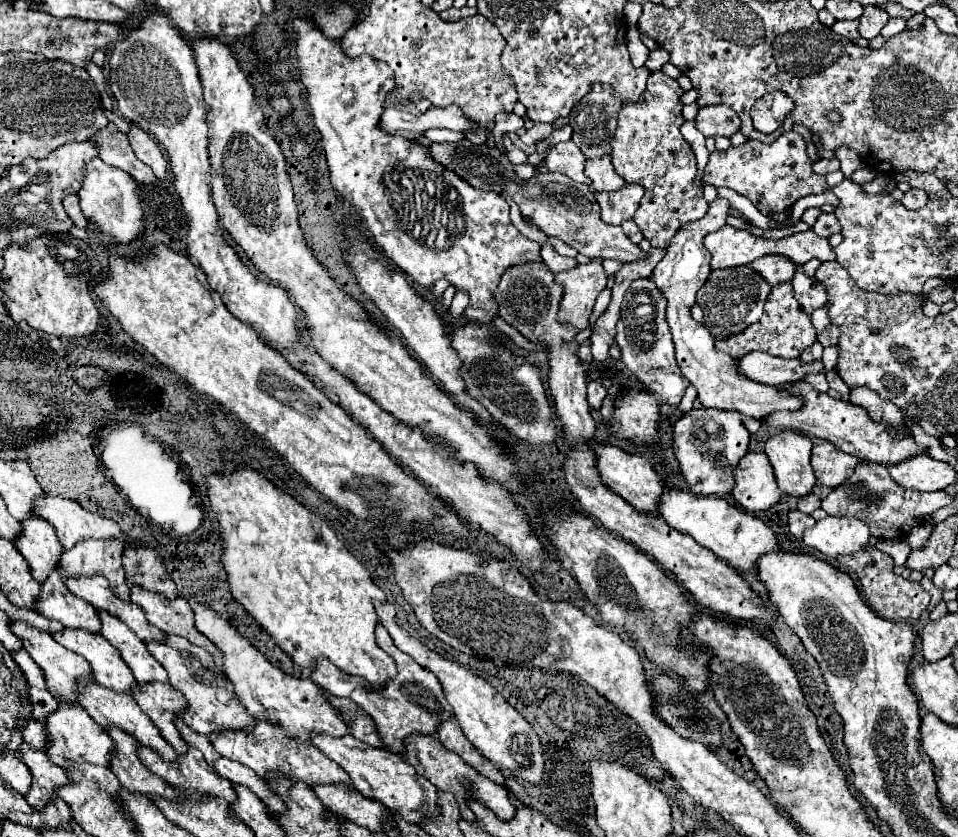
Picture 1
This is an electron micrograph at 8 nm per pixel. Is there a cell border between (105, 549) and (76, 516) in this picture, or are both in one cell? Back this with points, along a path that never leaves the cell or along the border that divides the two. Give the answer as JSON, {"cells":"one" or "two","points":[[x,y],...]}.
{"cells":"two","points":[[64,551],[71,550],[71,548],[81,540],[91,538],[122,538],[125,540]]}

